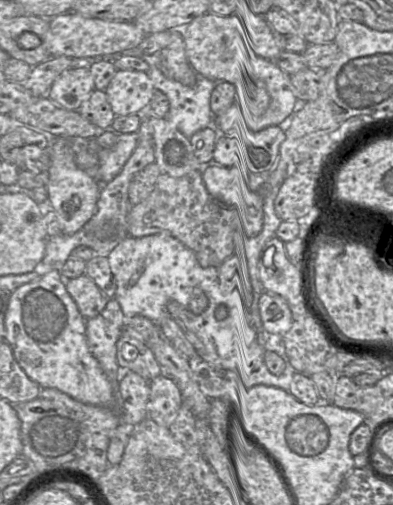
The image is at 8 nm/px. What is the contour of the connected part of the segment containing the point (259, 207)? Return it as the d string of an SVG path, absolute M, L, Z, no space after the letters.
M216 163L203 167L200 172L210 195L238 212L246 236L257 236L263 229L264 197L267 192L277 195L279 189L266 180L258 192L252 192L241 170Z

